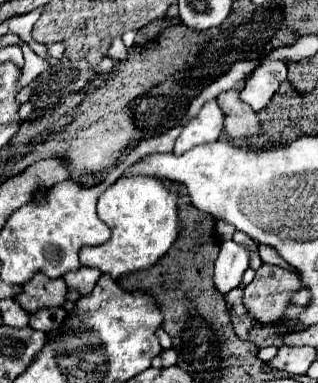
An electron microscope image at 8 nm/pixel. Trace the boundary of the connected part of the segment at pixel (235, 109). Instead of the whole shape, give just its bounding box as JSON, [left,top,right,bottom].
[216,87,262,139]

